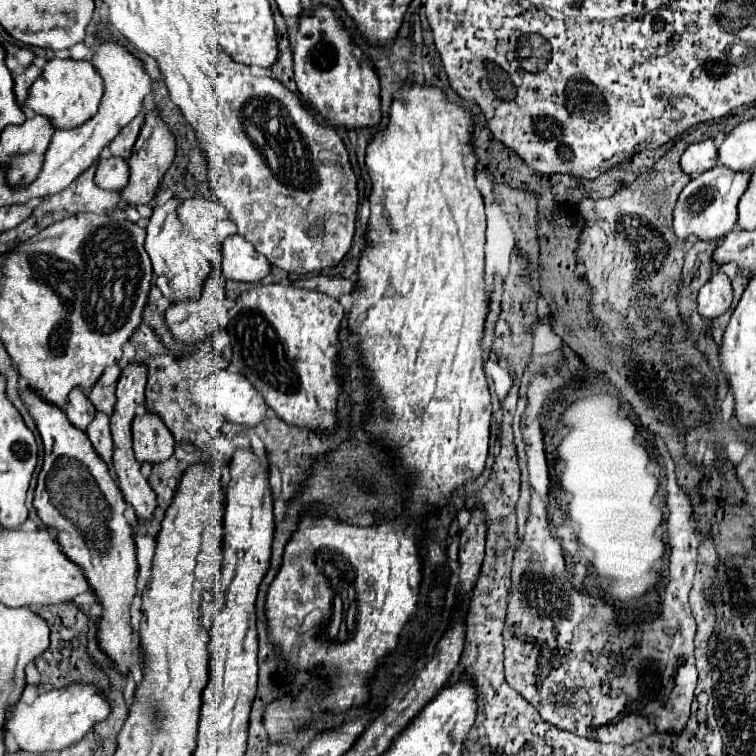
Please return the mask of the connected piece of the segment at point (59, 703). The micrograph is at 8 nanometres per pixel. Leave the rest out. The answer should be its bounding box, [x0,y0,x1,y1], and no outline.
[4,682,110,750]

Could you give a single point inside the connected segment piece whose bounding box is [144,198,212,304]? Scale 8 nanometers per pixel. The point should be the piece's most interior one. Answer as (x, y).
(180, 270)

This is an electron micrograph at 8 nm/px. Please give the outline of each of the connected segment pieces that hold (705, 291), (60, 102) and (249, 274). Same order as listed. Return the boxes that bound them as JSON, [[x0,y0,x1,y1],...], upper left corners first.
[[698,272,732,320],[26,58,104,128],[222,234,270,282]]

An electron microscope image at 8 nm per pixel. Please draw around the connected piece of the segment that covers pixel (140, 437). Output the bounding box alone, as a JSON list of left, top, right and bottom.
[132,412,174,462]

